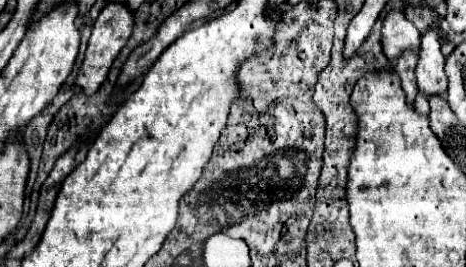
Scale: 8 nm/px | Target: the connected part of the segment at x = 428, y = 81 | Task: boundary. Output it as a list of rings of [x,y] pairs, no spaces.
[[[427,31],[421,37],[419,63],[417,63],[417,85],[429,99],[443,95],[447,91],[447,75],[443,71],[445,57],[441,53],[441,43],[437,31]]]

